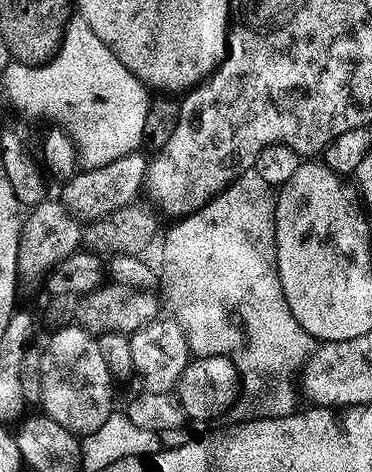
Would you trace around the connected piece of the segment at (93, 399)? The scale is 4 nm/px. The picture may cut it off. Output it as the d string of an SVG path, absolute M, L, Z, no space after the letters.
M74 322L61 326L43 348L43 398L40 407L59 426L71 433L86 434L99 430L115 412L113 384L107 358L101 349L100 339L94 333Z

